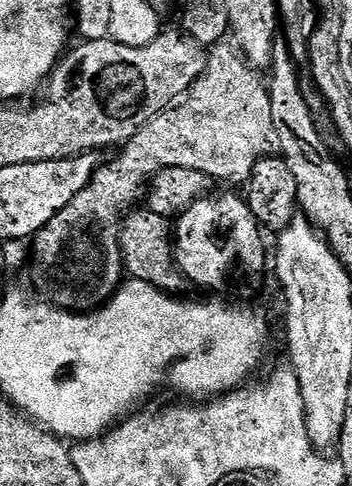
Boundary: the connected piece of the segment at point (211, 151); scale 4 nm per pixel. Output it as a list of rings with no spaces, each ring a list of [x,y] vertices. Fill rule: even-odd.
[[[224,39],[218,45],[210,46],[205,71],[191,84],[190,91],[182,100],[149,119],[149,123],[145,123],[145,127],[141,127],[141,131],[137,131],[137,135],[133,135],[133,139],[118,150],[119,158],[108,165],[107,162],[100,164],[99,170],[91,176],[91,182],[35,234],[31,277],[42,300],[57,309],[72,311],[98,309],[111,300],[125,277],[119,246],[121,218],[132,208],[130,205],[134,203],[139,188],[141,193],[144,186],[162,169],[189,167],[193,171],[201,171],[216,182],[228,181],[231,185],[239,186],[246,183],[253,167],[257,167],[259,160],[272,152],[275,132],[273,107],[269,107],[267,87],[258,76],[260,74],[247,62],[238,45]]]

